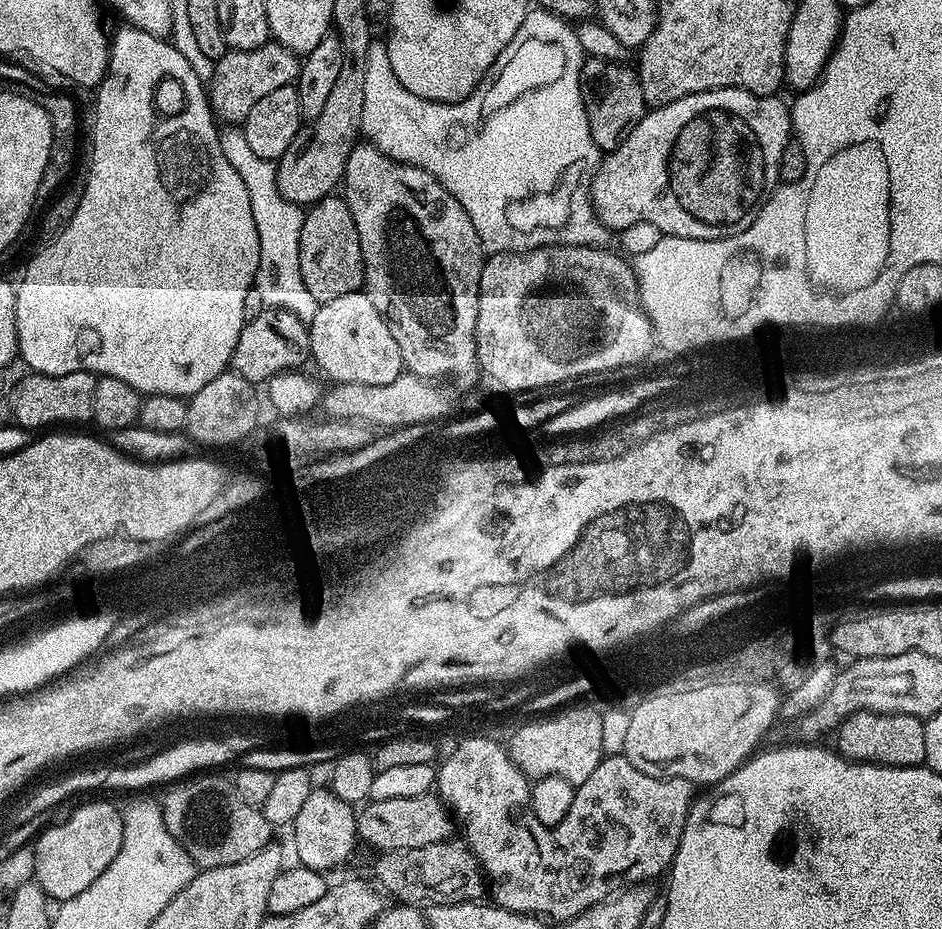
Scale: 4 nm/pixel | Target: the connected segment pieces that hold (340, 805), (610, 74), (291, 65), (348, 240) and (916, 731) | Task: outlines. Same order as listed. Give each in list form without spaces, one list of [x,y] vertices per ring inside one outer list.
[[[328,786],[313,787],[310,798],[302,802],[302,810],[298,810],[298,818],[290,825],[292,844],[296,847],[296,856],[301,865],[315,872],[331,873],[331,868],[344,864],[348,855],[358,845],[356,835],[357,809],[351,803],[336,797]]]
[[[589,56],[585,59],[580,71],[580,93],[582,94],[582,102],[586,110],[586,118],[590,122],[590,138],[594,138],[594,142],[600,148],[601,153],[604,154],[613,152],[624,141],[630,134],[630,130],[634,130],[634,126],[638,126],[638,122],[642,122],[646,111],[640,77],[633,69],[631,72],[627,68],[628,66],[624,62],[603,60],[602,58]]]
[[[275,42],[263,44],[254,50],[229,50],[224,57],[215,61],[211,81],[206,88],[213,113],[221,121],[224,119],[225,125],[243,125],[246,114],[250,114],[252,107],[265,94],[295,81],[300,75],[301,63],[297,53]]]
[[[343,195],[323,196],[317,204],[311,205],[304,212],[302,238],[298,238],[298,266],[302,266],[302,282],[306,282],[306,290],[310,290],[310,295],[320,305],[334,302],[334,298],[343,298],[345,294],[354,294],[364,288],[362,246],[358,242],[354,214],[350,214],[350,206],[344,201]]]
[[[855,712],[850,714],[835,729],[835,751],[846,760],[857,760],[859,764],[885,764],[891,768],[919,768],[926,758],[926,730],[924,720],[910,714],[882,714],[881,712]]]

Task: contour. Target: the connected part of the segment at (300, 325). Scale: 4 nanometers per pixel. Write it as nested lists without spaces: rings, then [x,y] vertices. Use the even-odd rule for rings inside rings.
[[[265,307],[258,318],[245,323],[238,346],[234,346],[231,367],[249,380],[253,386],[260,386],[263,380],[283,377],[285,372],[299,369],[300,364],[309,363],[310,338],[308,324],[298,318],[298,314],[290,314],[290,310]]]

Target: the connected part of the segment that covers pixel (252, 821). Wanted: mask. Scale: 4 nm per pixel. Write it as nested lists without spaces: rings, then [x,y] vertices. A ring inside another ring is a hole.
[[[196,774],[191,778],[185,778],[173,783],[167,789],[168,792],[162,799],[164,809],[164,825],[170,834],[190,854],[190,858],[196,863],[197,869],[217,868],[218,866],[230,866],[234,862],[242,862],[242,858],[250,858],[250,854],[258,854],[266,845],[273,843],[274,826],[264,817],[263,811],[238,798],[236,785],[231,779],[223,780],[220,774]]]

